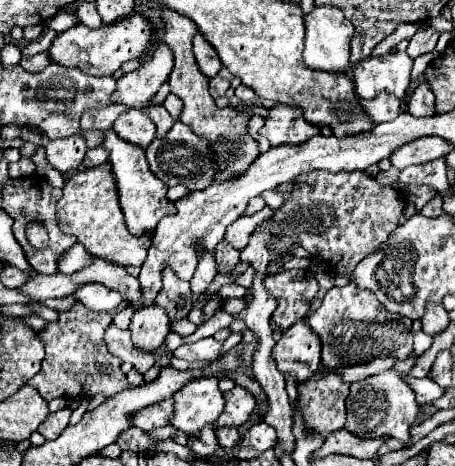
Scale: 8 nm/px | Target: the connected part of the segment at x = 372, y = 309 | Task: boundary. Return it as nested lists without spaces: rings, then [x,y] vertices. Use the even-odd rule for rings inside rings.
[[[353,282],[343,288],[331,288],[325,294],[321,306],[307,318],[307,322],[323,342],[321,364],[327,368],[355,366],[387,356],[405,360],[413,352],[411,320],[407,320],[405,326],[403,316],[389,316],[389,312],[377,302],[373,292],[359,292]]]

